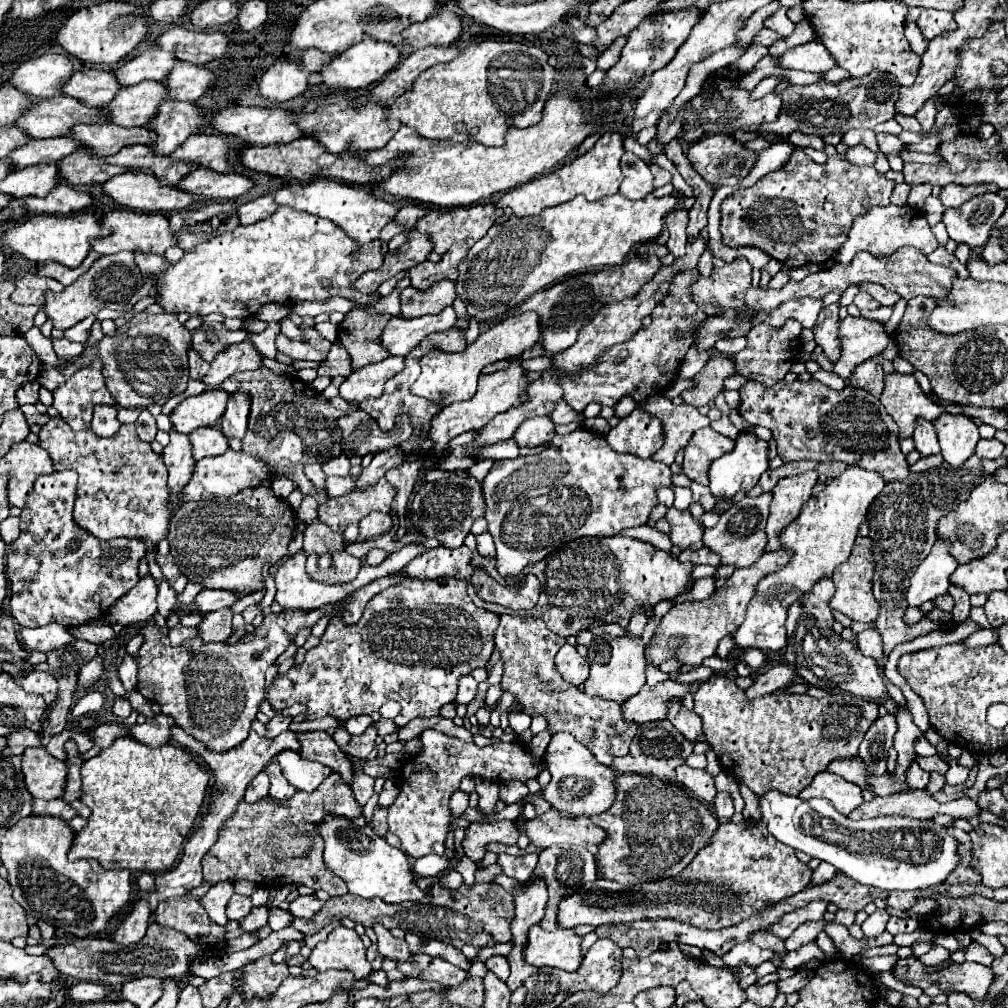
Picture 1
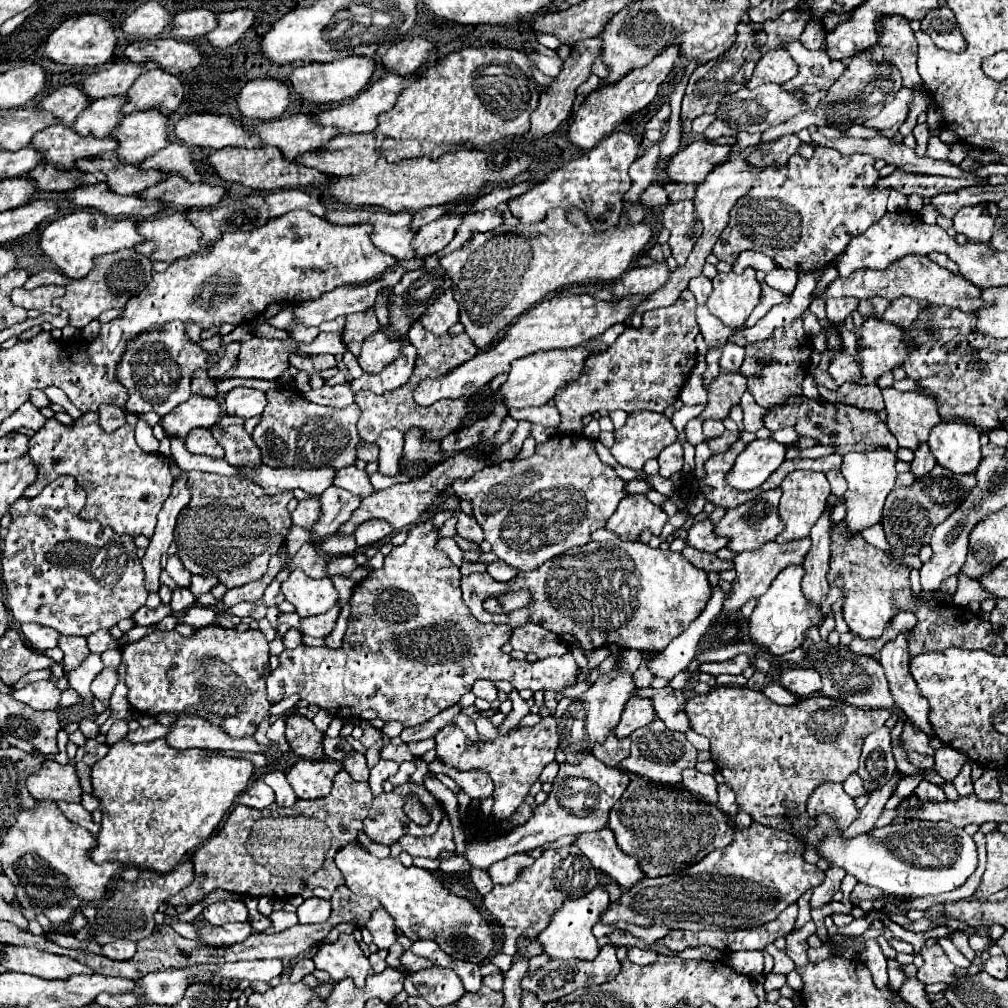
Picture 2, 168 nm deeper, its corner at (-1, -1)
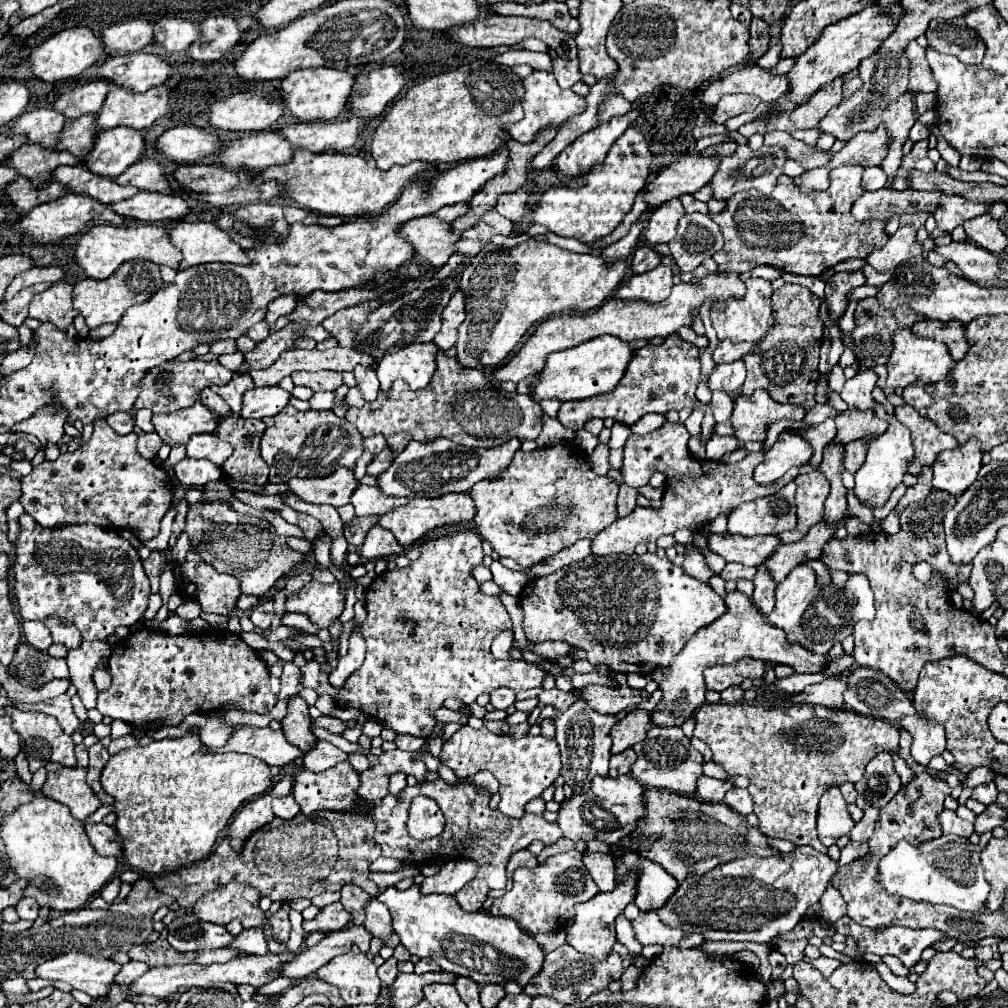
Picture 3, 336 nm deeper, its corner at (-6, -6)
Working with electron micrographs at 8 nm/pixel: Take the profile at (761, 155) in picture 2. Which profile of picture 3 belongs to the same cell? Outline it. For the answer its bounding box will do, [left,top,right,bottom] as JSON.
[710,144,786,200]

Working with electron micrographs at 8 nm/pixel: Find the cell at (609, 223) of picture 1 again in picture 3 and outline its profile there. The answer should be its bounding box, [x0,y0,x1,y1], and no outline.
[456,240,626,368]

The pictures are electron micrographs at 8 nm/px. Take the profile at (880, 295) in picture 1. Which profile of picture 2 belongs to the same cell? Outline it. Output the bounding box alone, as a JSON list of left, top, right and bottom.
[879,297,927,327]

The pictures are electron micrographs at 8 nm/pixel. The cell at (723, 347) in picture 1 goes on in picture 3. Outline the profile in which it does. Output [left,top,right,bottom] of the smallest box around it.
[708,360,746,394]

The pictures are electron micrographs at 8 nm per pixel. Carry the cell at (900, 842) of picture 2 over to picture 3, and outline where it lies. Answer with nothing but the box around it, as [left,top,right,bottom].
[878,836,990,914]

